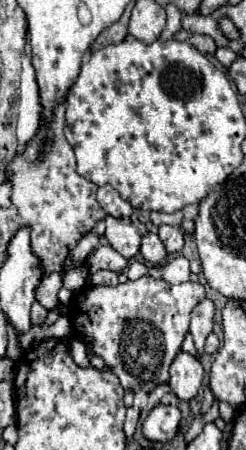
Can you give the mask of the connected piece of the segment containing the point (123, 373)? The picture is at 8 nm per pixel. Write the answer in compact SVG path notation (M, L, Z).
M144 275L138 281L126 281L116 287L88 287L84 293L76 295L68 315L72 329L90 345L94 355L102 357L106 369L118 375L124 389L132 393L150 393L154 387L168 381L170 363L178 355L182 339L188 333L190 311L204 297L204 287L200 283L186 281L170 285Z

